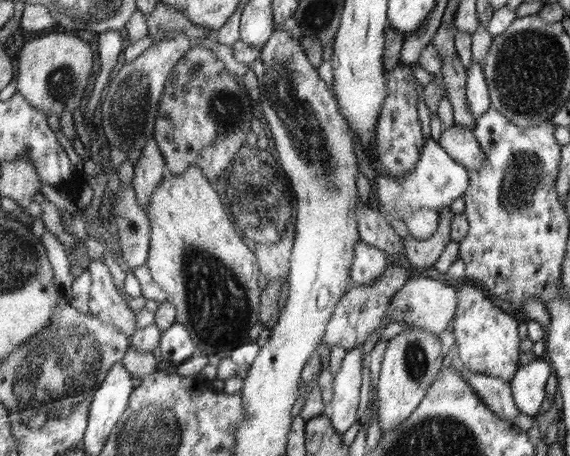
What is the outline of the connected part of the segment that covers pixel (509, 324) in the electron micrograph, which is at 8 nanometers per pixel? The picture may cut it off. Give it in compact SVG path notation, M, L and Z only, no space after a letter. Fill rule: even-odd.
M465 284L458 291L458 310L455 313L451 329L456 343L459 346L458 357L466 363L467 368L473 372L491 375L495 378L502 378L505 382L513 380L520 367L519 356L521 356L521 350L519 350L521 338L519 338L519 334L517 334L517 324L519 324L519 322L511 316L511 311L505 314L503 310L499 310L489 298L485 298L483 290L477 288L477 284Z

